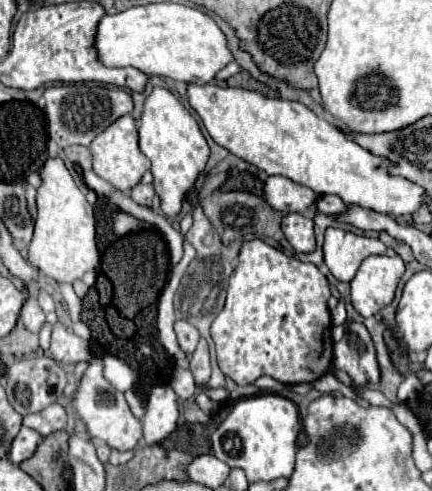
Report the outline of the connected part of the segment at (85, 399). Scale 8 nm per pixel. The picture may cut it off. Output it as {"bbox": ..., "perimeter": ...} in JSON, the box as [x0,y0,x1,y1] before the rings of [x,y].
{"bbox":[73,358,141,450],"perimeter":[[[95,358],[93,362],[89,362],[87,370],[83,372],[79,386],[73,394],[73,412],[83,420],[89,436],[107,442],[109,448],[131,450],[137,446],[137,442],[141,438],[141,422],[129,410],[129,404],[127,404],[123,392],[115,390],[115,386],[111,386],[111,382],[105,380],[101,358]]]}

